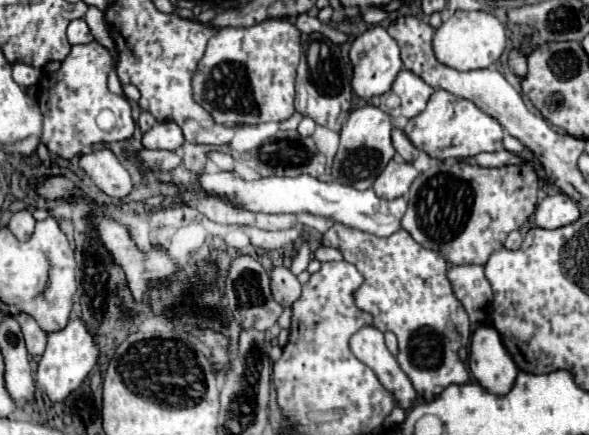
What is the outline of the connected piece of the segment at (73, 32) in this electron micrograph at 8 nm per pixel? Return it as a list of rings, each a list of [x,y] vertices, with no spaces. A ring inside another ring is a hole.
[[[76,19],[68,25],[68,41],[70,45],[78,45],[78,43],[92,43],[94,37],[86,25],[84,19]]]

